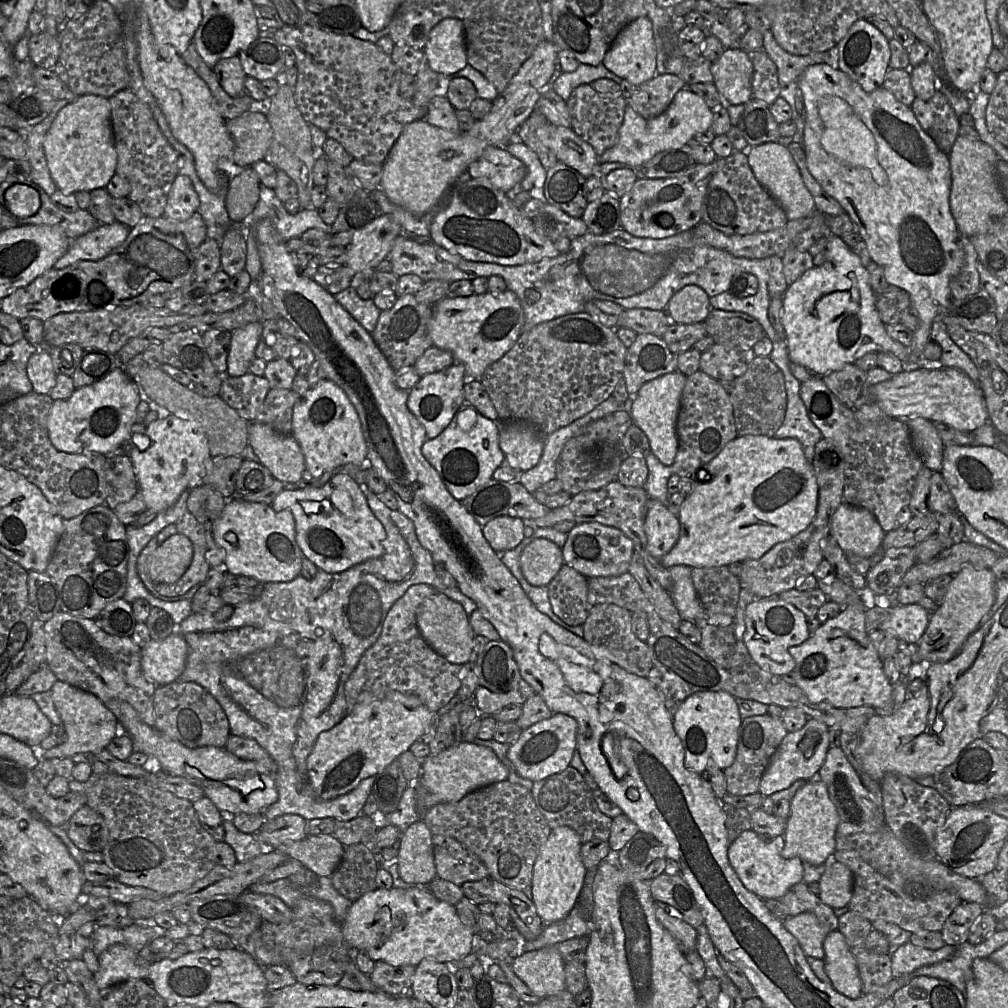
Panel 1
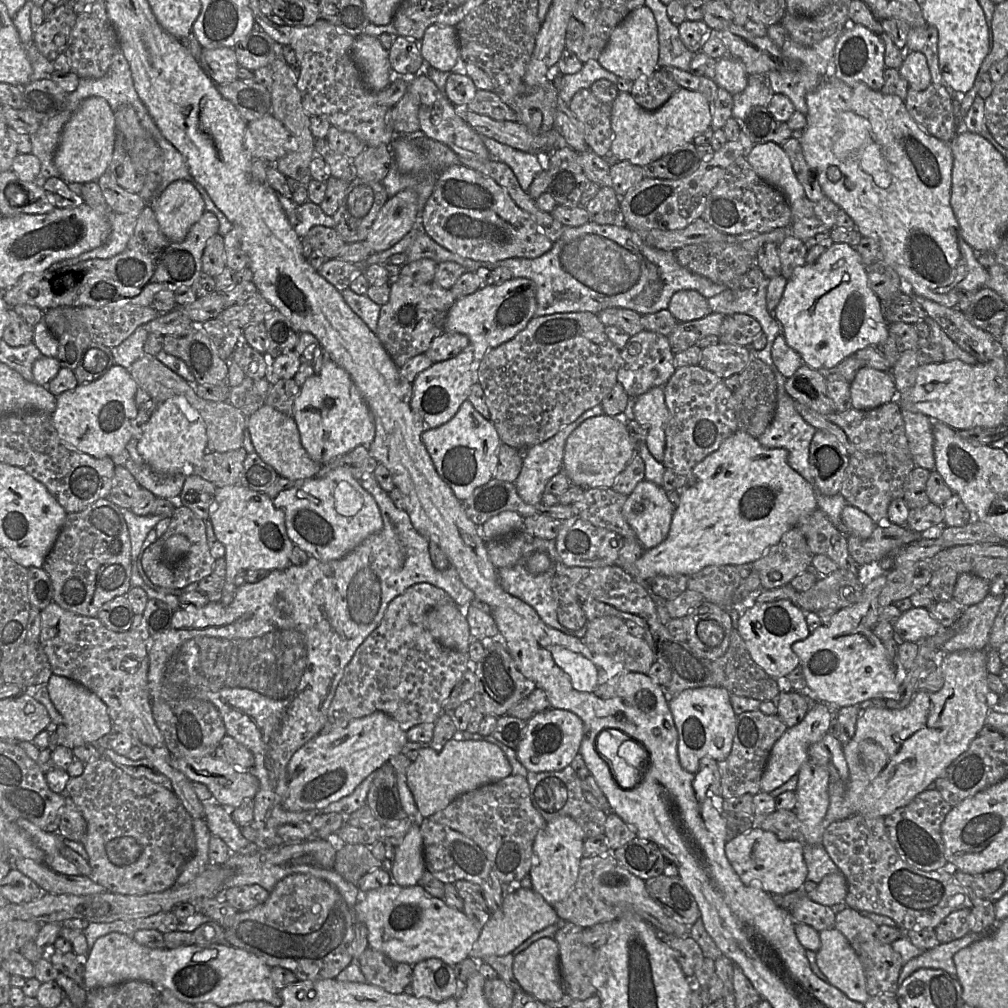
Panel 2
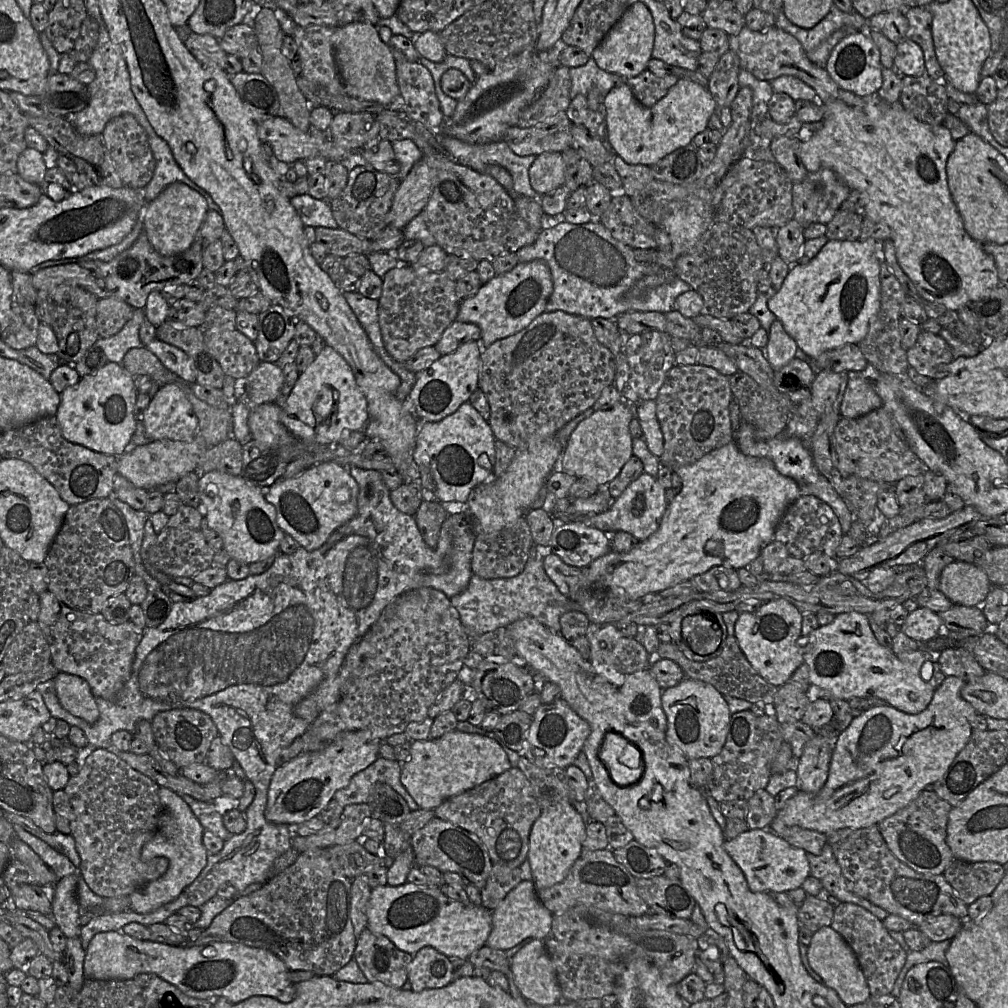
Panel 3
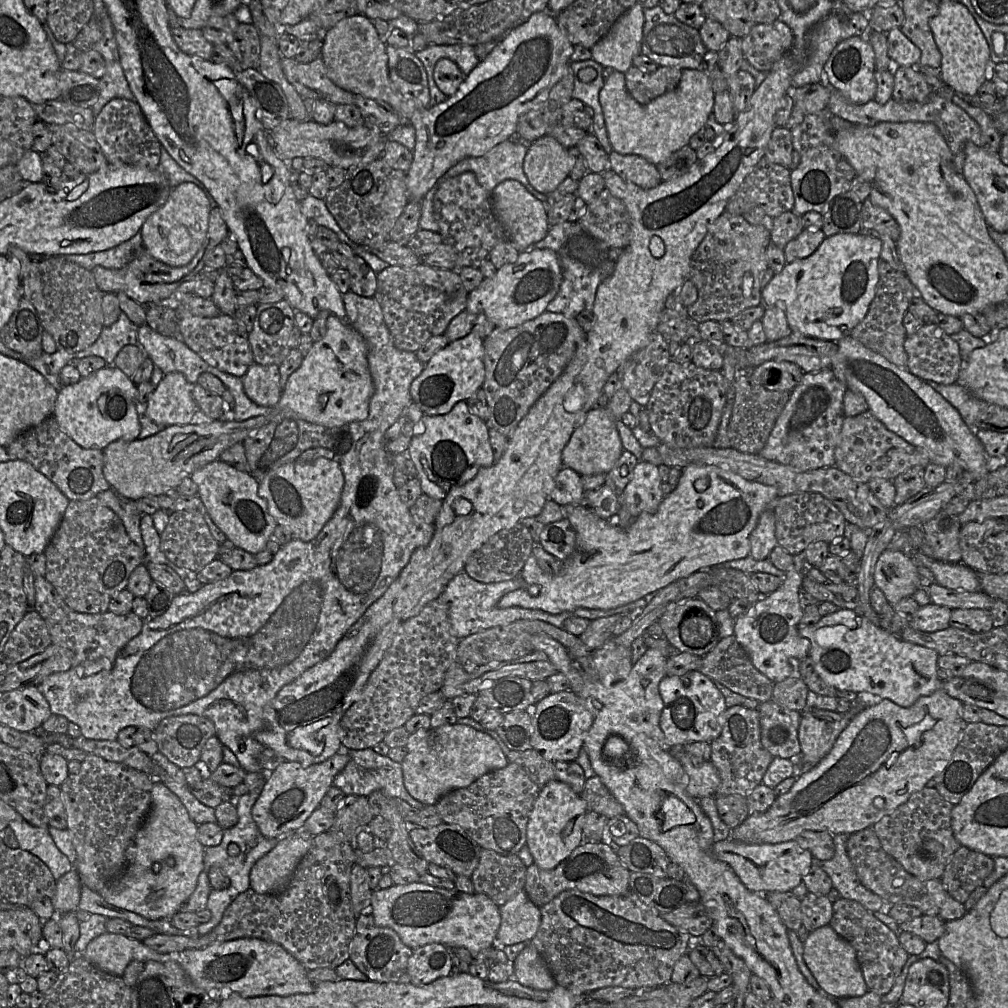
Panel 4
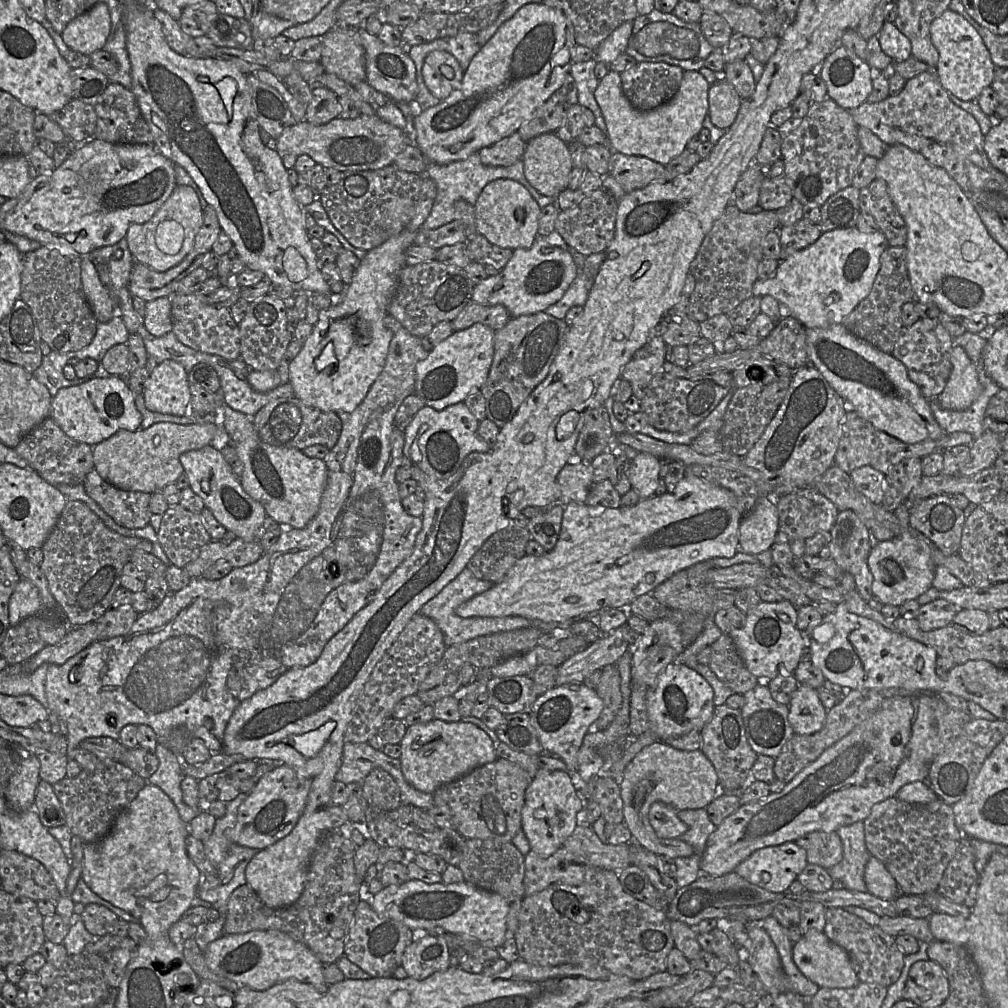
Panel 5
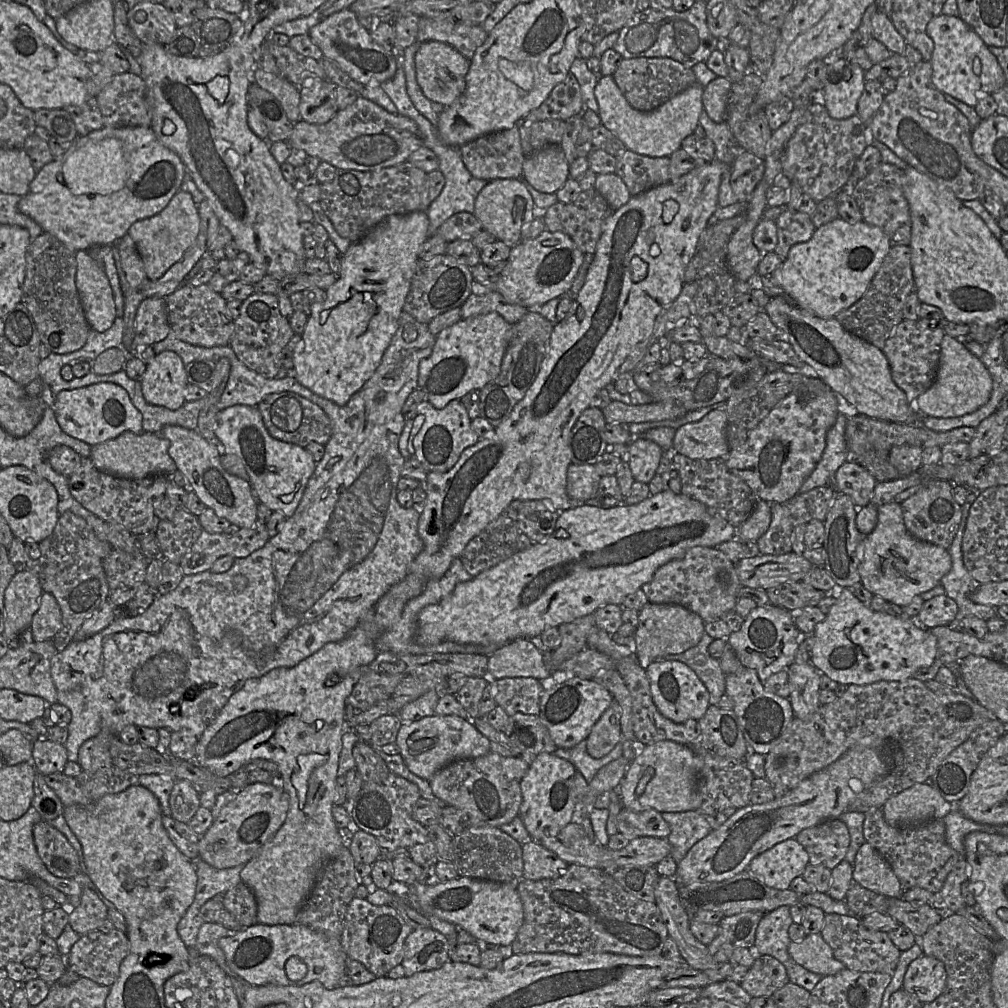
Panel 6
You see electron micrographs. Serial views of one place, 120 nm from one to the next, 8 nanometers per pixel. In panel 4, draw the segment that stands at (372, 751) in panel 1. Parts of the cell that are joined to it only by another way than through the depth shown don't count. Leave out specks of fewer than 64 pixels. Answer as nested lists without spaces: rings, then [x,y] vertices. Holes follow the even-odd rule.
[[[340,748],[327,760],[302,766],[298,762],[285,761],[273,771],[261,770],[266,782],[252,807],[252,817],[261,834],[266,838],[276,838],[287,831],[301,827],[312,812],[318,808],[328,789],[333,785],[335,776],[349,761],[349,749]]]

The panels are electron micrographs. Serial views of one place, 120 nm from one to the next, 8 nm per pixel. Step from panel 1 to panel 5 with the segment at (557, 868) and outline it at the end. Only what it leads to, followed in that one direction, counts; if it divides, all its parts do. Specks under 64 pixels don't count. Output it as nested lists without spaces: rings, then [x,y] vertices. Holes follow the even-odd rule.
[[[541,767],[525,791],[525,804],[522,809],[522,829],[529,840],[531,850],[542,858],[556,852],[580,823],[583,807],[584,800],[580,796],[573,774]]]

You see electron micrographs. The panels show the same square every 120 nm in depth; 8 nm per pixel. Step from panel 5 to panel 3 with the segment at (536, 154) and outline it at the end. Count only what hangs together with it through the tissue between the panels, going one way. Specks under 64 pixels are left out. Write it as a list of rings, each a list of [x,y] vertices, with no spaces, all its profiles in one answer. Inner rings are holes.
[[[544,152],[536,156],[529,168],[532,188],[541,195],[565,182],[565,164],[561,152]]]

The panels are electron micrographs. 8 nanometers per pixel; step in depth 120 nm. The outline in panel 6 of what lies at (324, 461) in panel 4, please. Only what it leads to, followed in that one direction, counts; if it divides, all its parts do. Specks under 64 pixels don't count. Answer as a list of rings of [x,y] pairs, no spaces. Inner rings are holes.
[[[234,405],[220,410],[217,414],[216,437],[223,443],[227,454],[235,456],[246,469],[249,483],[258,502],[265,504],[272,511],[281,511],[286,518],[291,517],[313,475],[316,462],[306,448],[273,438],[267,431],[257,406]]]

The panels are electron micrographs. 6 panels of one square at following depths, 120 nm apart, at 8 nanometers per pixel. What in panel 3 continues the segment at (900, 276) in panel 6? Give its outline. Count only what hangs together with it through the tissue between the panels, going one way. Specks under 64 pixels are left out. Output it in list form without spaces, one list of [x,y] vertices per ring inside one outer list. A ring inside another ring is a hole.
[[[885,261],[880,263],[880,309],[876,320],[870,325],[866,336],[857,344],[869,365],[880,373],[902,375],[907,374],[909,363],[907,350],[901,344],[899,323],[901,306],[906,299],[901,284]]]

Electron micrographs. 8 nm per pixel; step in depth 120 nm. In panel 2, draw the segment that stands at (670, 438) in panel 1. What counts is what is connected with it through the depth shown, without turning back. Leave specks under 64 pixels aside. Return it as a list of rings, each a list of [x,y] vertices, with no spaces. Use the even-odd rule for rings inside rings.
[[[664,386],[653,387],[636,398],[633,412],[635,420],[647,432],[646,446],[658,462],[665,450],[665,427],[669,412],[665,404]]]

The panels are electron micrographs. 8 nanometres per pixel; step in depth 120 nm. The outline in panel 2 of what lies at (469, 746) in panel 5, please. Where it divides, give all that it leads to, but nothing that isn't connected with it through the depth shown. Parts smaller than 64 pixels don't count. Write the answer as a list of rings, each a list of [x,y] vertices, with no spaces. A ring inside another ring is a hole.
[[[452,738],[440,751],[423,745],[405,774],[419,812],[423,817],[429,817],[460,795],[511,775],[512,767],[504,752],[491,742]]]

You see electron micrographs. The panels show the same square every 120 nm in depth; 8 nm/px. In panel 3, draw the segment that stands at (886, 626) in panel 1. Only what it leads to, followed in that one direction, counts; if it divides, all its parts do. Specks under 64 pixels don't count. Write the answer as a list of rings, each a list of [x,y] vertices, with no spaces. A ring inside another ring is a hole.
[[[925,607],[910,612],[900,630],[921,644],[935,639],[938,635],[940,637],[948,635],[939,614]]]

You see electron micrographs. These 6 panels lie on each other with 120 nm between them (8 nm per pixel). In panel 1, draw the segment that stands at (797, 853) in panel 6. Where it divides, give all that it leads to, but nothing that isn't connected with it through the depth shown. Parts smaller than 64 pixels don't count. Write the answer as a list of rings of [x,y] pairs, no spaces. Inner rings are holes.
[[[754,830],[742,832],[728,848],[728,860],[744,887],[761,899],[783,897],[795,884],[803,881],[804,867],[799,857],[786,859],[781,855],[784,834],[770,837]]]

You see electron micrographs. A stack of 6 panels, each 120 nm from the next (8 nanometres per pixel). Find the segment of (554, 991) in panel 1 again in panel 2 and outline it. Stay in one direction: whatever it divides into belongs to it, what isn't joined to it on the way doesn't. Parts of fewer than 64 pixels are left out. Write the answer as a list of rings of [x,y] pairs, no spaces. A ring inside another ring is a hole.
[[[541,938],[516,955],[513,974],[523,991],[543,1003],[558,1001],[565,994],[554,938]]]

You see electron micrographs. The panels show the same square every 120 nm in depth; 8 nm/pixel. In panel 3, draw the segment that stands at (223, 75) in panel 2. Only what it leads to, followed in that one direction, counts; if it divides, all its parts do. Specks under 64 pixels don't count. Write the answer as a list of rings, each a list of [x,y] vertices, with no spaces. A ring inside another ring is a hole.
[[[192,33],[184,44],[202,65],[220,70],[225,69],[228,54],[220,47],[215,37]]]

